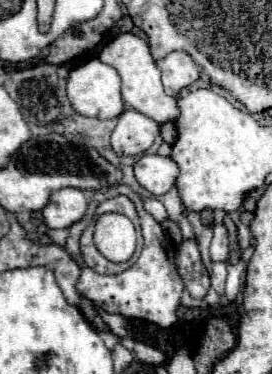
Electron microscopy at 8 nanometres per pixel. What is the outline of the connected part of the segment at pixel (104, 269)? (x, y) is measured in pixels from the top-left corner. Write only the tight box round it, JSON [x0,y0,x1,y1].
[81,223,135,275]

